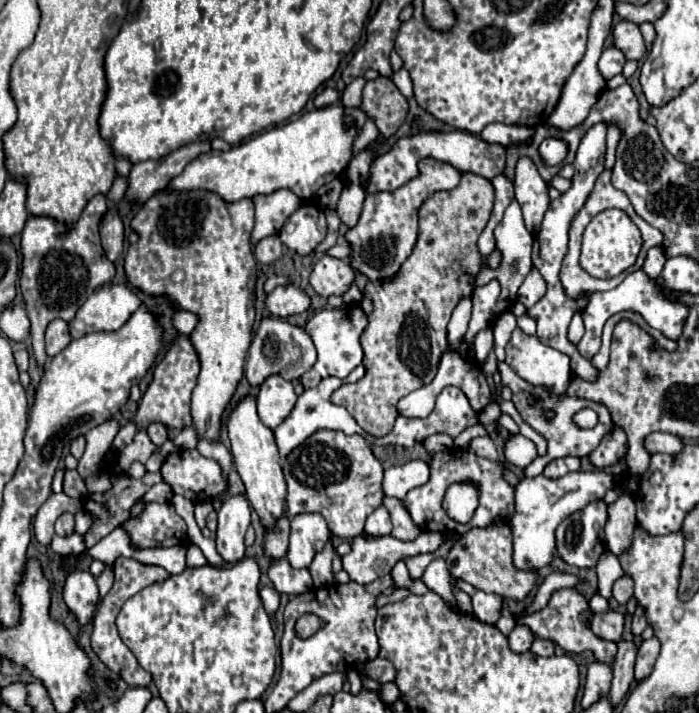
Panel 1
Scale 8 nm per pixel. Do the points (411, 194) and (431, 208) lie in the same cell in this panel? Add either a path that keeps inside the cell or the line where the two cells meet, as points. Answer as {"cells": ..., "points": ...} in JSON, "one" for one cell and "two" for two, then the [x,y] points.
{"cells":"two","points":[[408,258],[415,249],[419,235],[418,211],[421,204],[435,192],[452,190],[455,186],[458,186],[462,173]]}

